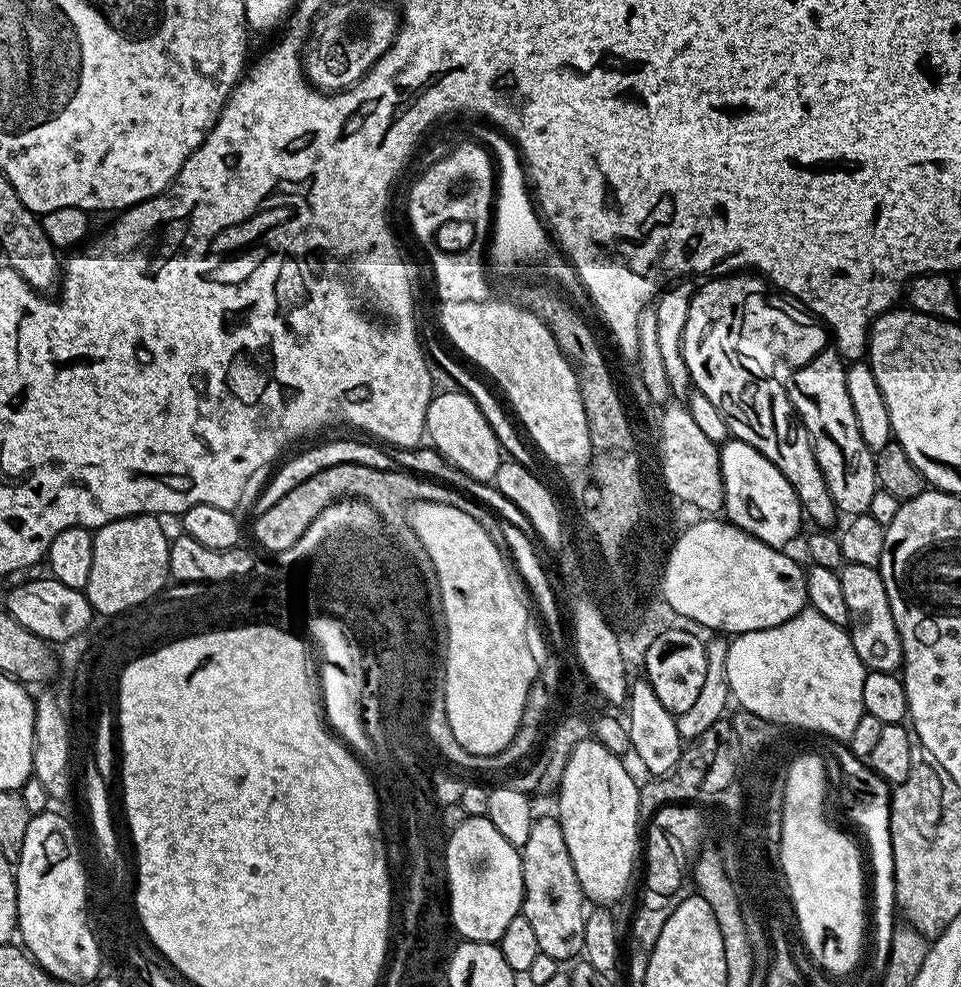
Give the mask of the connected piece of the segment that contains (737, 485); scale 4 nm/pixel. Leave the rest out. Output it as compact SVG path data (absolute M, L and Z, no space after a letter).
M735 438L721 445L720 465L724 486L723 511L727 521L771 548L785 549L804 523L800 500L786 476L760 451Z

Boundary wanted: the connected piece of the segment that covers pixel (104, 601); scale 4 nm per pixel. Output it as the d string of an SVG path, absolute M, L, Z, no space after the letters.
M152 514L124 516L95 529L94 566L90 566L90 582L86 582L82 589L93 613L119 617L147 605L165 587L164 579L167 581L170 576L170 536L164 533L163 526L156 520L159 519Z

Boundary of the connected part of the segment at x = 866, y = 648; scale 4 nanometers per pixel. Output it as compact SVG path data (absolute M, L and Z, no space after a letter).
M845 563L842 579L848 611L847 627L858 658L868 672L896 672L903 665L904 651L894 626L894 614L890 614L890 602L886 598L886 586L879 567Z

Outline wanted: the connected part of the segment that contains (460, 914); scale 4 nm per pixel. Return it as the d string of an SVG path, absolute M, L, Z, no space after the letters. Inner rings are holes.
M469 816L457 829L449 831L444 846L442 872L446 877L446 908L450 913L450 924L460 938L483 944L500 941L502 930L506 930L510 918L521 915L524 898L522 864L521 849L506 842L487 816Z

